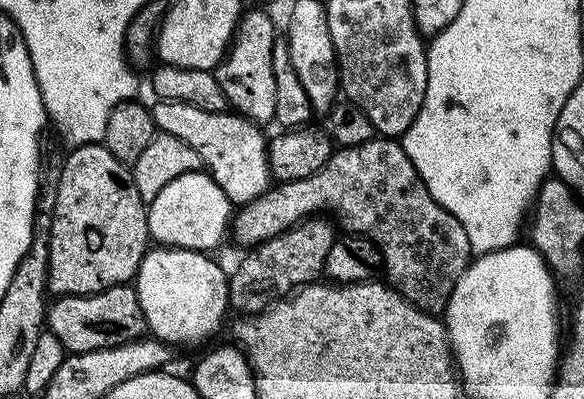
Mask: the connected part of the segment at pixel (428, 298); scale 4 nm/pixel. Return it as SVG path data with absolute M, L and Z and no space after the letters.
M375 136L371 142L359 146L335 149L320 172L304 180L275 185L256 200L241 203L232 218L232 238L234 234L240 245L253 248L280 232L291 230L311 216L330 216L326 214L335 214L337 225L342 225L345 233L361 234L370 239L382 254L385 281L400 297L425 314L438 316L445 311L460 276L472 261L468 232L464 232L464 224L460 224L460 220L456 220L456 216L452 216L452 212L448 212L428 192L412 160L408 160L401 141Z

